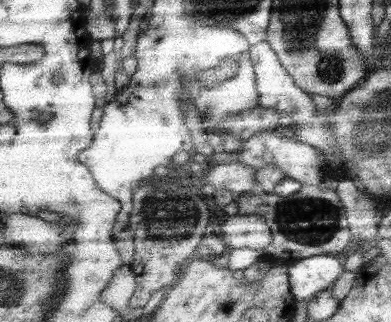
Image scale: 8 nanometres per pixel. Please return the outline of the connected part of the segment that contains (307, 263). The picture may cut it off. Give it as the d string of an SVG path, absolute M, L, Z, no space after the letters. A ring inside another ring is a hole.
M310 256L290 266L290 284L296 300L312 300L330 290L350 266L334 256Z

